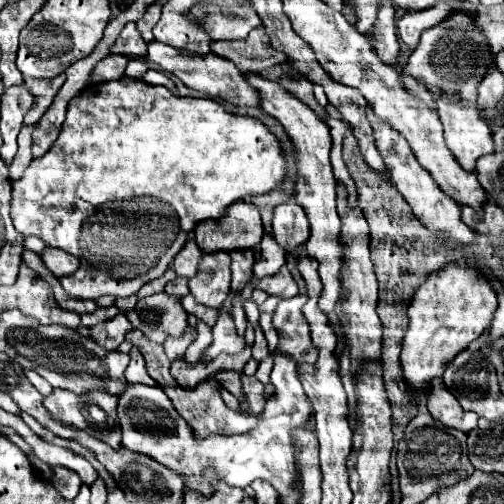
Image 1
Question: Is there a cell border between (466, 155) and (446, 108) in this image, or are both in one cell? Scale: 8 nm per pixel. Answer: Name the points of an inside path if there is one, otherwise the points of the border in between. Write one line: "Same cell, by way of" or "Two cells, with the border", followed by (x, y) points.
Same cell, by way of (466, 130)

